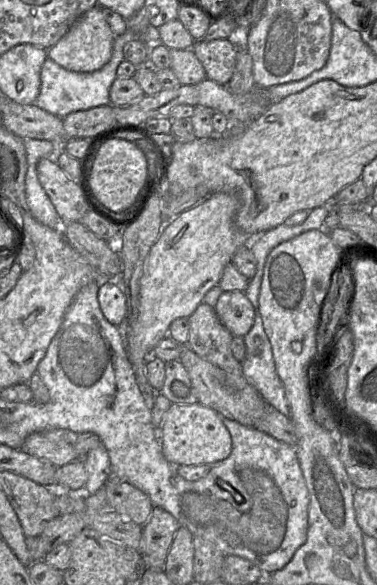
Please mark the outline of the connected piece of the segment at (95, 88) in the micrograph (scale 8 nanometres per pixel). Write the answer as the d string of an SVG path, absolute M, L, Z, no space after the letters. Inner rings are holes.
M149 25L143 34L136 34L127 28L123 34L115 36L110 60L102 68L93 72L70 71L61 67L48 57L41 68L40 91L34 104L40 109L60 118L65 118L73 112L111 104L110 88L117 78L117 68L124 60L123 47L127 42L133 40L145 42L150 46L150 50L153 44L163 44L159 35L159 29L153 25Z

